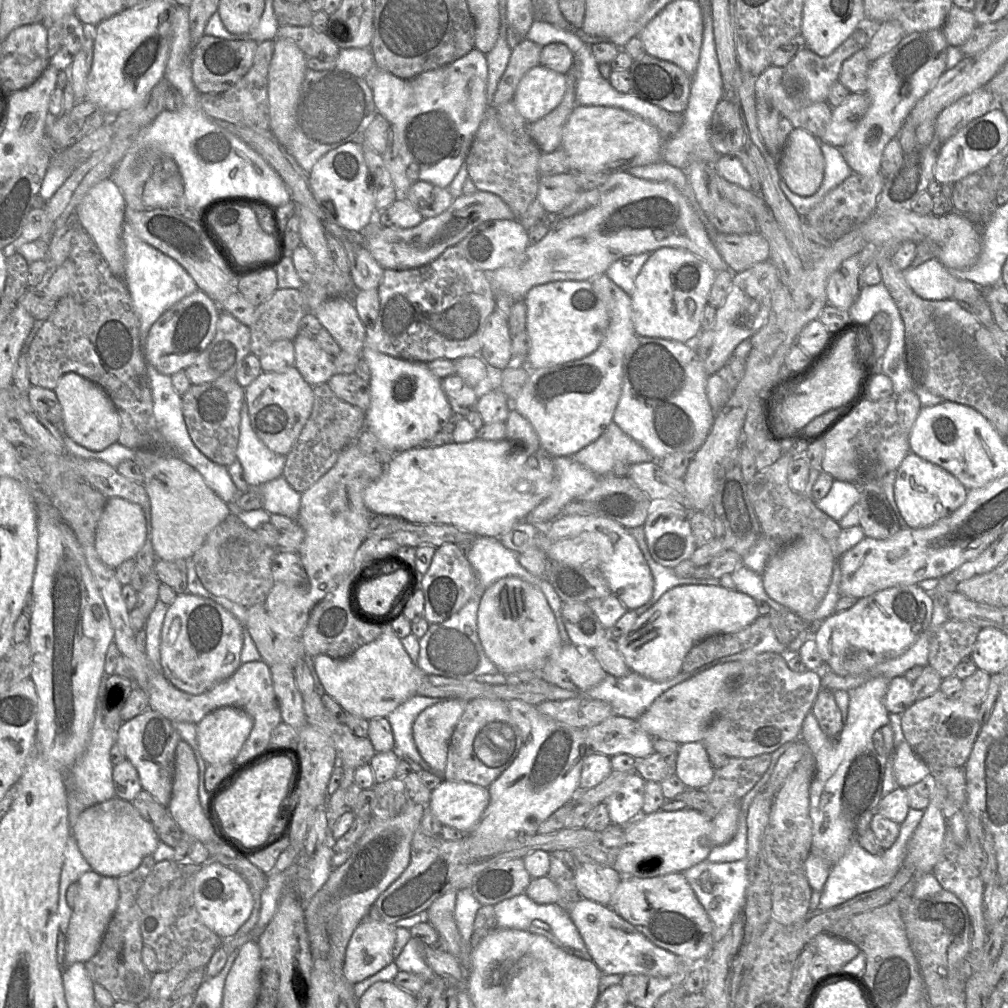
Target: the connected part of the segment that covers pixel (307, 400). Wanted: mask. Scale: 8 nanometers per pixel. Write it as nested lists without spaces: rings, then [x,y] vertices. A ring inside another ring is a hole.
[[[291,366],[283,372],[262,371],[245,388],[245,401],[251,426],[265,445],[277,454],[287,456],[311,415],[314,404],[313,386]]]

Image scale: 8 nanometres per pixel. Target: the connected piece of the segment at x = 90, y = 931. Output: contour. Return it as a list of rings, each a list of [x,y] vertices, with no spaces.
[[[88,871],[81,876],[77,883],[79,891],[65,934],[64,964],[67,967],[74,963],[86,963],[98,952],[119,901],[117,878],[103,876],[95,871]]]

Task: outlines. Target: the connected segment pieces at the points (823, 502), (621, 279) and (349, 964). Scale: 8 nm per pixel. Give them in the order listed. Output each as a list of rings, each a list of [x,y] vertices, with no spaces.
[[[834,480],[829,493],[815,502],[816,506],[839,522],[860,497],[858,485],[855,483]]]
[[[641,253],[623,257],[612,263],[605,274],[627,295],[635,292],[636,278],[651,253]]]
[[[362,920],[346,950],[344,974],[355,985],[395,961],[396,926],[378,920]]]

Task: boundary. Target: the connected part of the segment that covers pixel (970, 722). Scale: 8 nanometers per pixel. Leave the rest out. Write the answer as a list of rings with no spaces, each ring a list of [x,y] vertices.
[[[937,690],[929,697],[915,701],[901,715],[901,724],[905,740],[916,755],[928,765],[931,773],[938,773],[946,767],[964,767],[982,727],[978,707],[971,705],[961,698],[947,698],[940,690]]]

